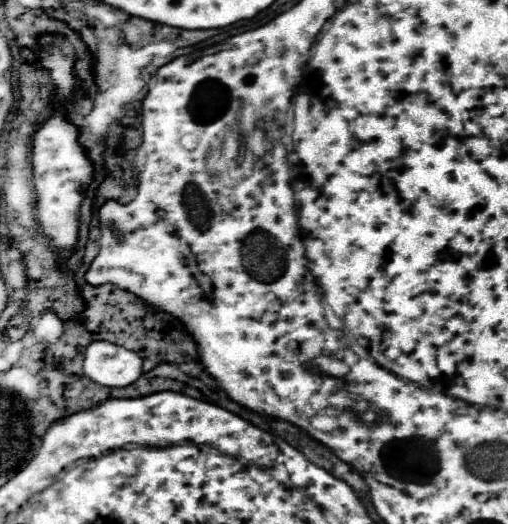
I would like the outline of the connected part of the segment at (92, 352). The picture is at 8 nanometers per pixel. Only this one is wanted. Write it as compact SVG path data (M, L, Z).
M95 341L85 351L85 375L103 387L127 387L143 374L142 358L107 341Z

